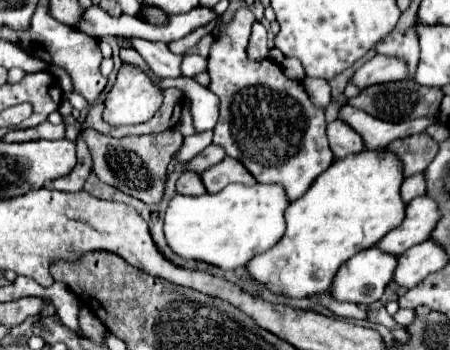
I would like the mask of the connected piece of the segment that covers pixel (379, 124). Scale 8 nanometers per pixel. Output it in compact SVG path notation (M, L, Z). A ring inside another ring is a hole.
M344 104L340 108L338 120L352 126L352 130L356 130L362 136L368 150L386 148L390 142L394 142L398 138L406 138L416 132L424 132L424 128L428 124L432 124L428 118L416 118L416 120L398 122L398 124L384 122L384 120L378 120L378 118L366 114L364 110L358 110L350 104Z

